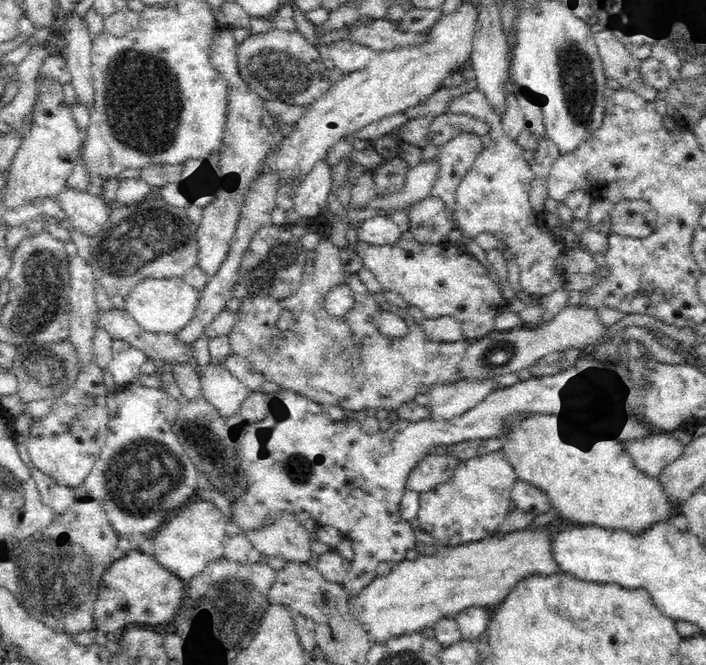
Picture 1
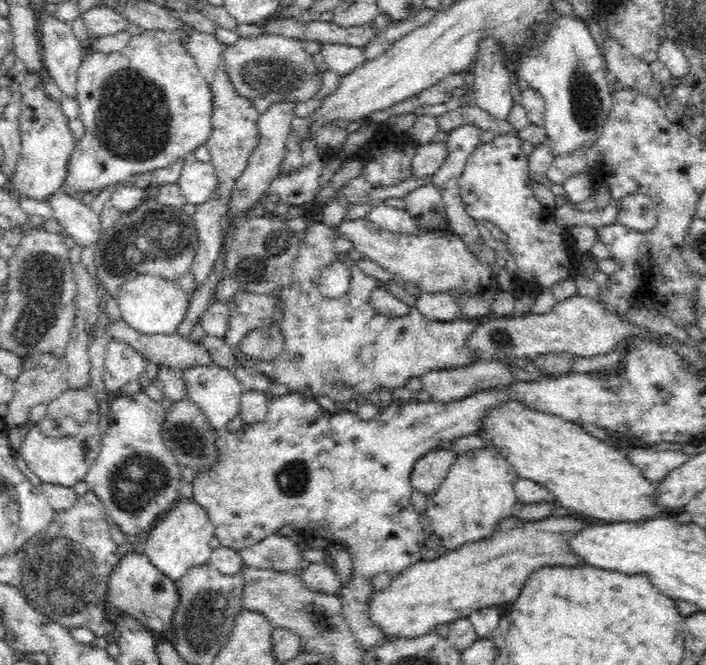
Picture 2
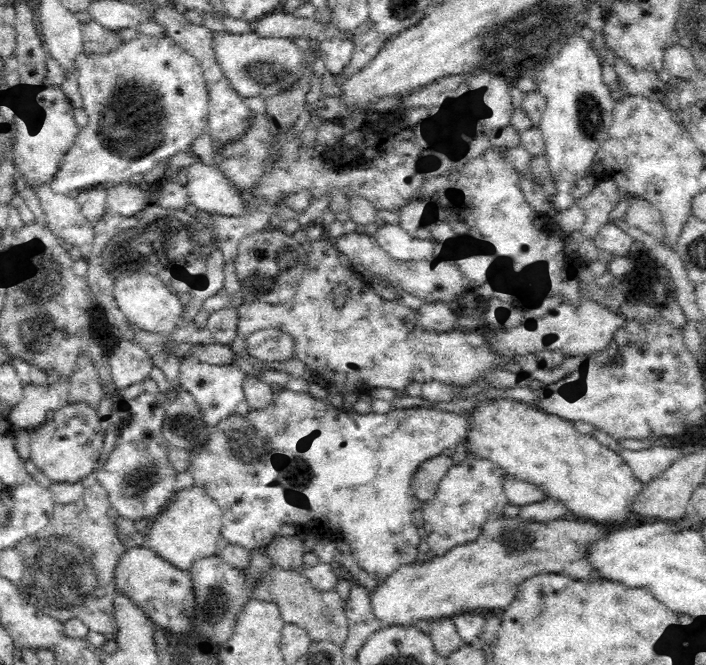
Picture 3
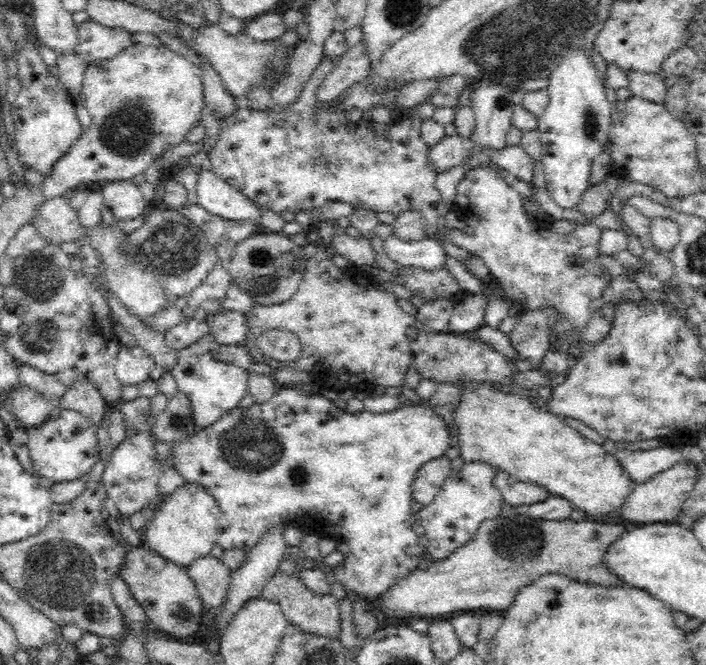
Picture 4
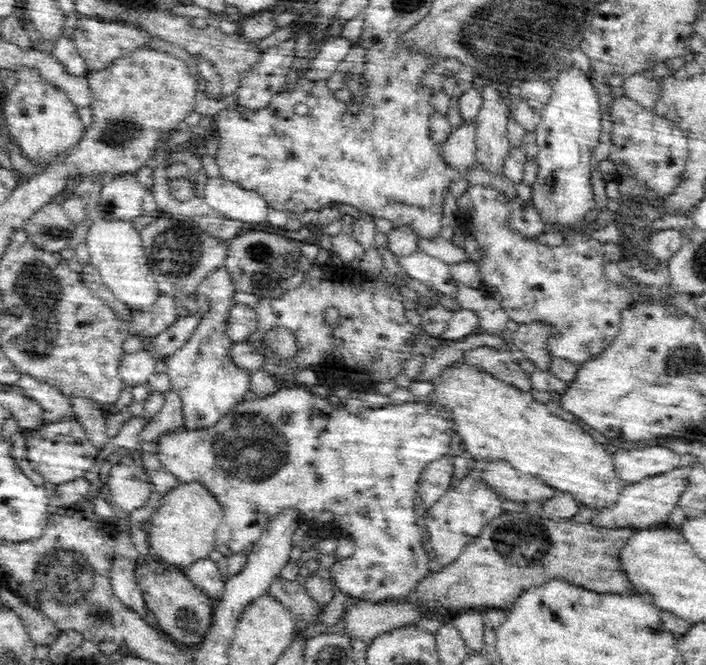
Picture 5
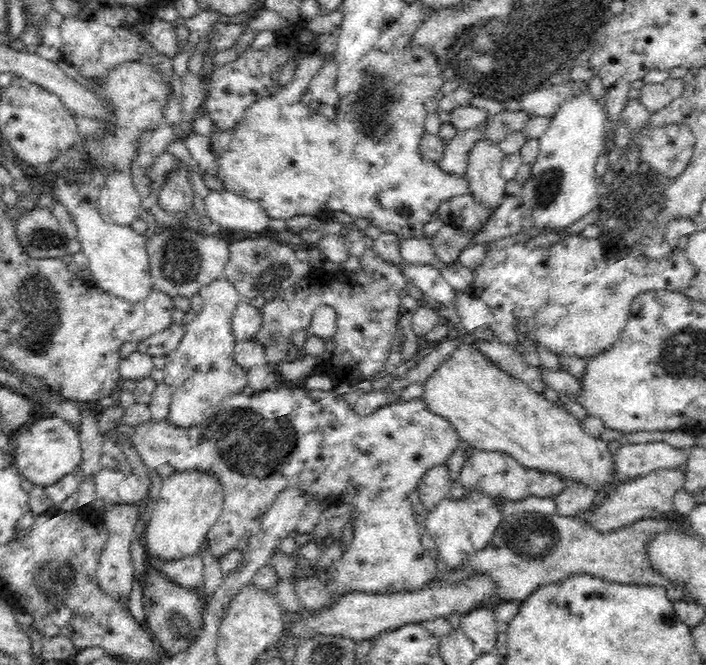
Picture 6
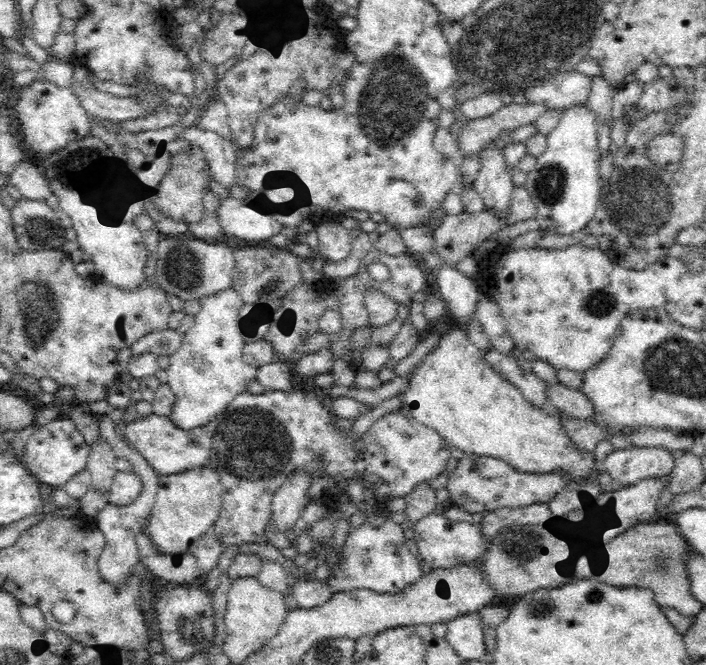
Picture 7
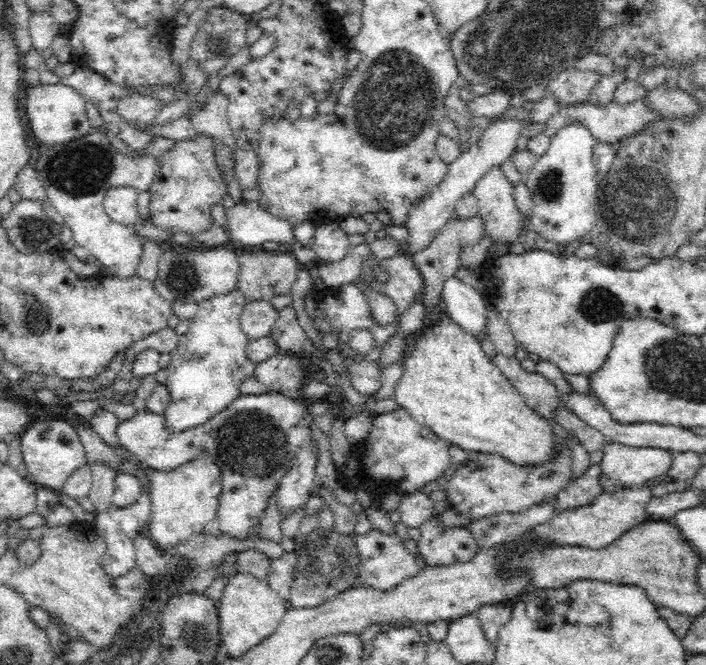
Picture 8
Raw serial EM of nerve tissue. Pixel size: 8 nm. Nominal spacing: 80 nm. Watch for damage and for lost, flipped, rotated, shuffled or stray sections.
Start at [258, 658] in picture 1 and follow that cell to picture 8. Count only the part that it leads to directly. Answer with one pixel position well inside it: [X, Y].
[250, 610]

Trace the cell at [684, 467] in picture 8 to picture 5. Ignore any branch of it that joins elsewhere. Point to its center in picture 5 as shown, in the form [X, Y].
[696, 500]

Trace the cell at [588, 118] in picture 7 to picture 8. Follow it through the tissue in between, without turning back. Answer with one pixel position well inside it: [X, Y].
[563, 185]

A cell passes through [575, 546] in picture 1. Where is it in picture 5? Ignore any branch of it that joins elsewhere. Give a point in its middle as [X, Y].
[659, 565]

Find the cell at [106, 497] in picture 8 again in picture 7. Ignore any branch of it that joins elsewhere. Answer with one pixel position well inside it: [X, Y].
[102, 466]

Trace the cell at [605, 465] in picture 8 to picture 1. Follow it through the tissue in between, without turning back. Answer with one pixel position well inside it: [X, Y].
[652, 455]

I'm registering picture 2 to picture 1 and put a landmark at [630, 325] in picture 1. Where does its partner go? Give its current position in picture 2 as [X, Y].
[633, 330]

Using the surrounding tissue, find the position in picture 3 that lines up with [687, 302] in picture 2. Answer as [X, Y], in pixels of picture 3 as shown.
[684, 298]

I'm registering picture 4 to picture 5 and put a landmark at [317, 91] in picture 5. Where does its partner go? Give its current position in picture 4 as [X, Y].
[313, 97]

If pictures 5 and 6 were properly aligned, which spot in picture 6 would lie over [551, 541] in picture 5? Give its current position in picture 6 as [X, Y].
[561, 536]

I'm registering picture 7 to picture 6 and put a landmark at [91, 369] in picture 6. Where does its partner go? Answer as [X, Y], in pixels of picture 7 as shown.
[95, 369]

